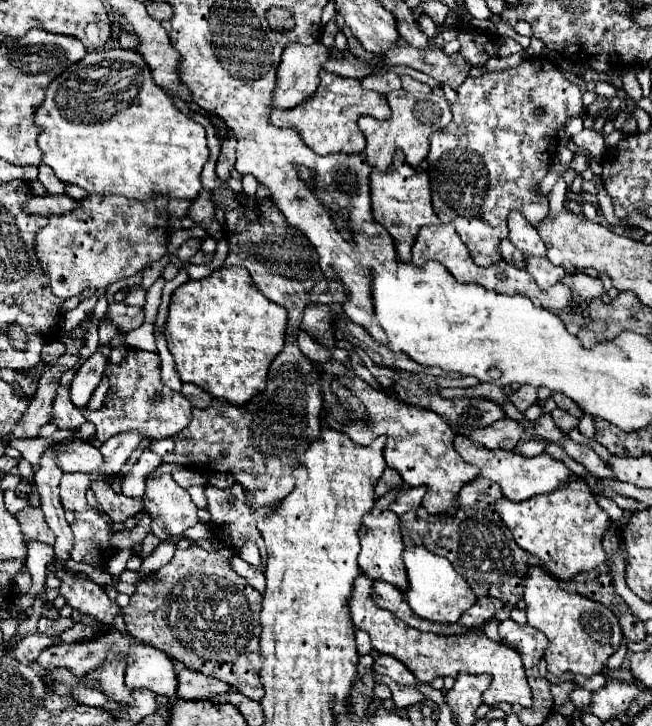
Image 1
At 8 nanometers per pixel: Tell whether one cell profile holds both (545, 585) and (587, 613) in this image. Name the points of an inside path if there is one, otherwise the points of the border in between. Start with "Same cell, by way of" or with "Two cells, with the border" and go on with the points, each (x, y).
Same cell, by way of (563, 599)

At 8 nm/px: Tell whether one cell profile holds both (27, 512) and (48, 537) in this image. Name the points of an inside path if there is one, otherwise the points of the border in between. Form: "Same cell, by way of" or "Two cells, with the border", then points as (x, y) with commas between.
Same cell, by way of (38, 524)

